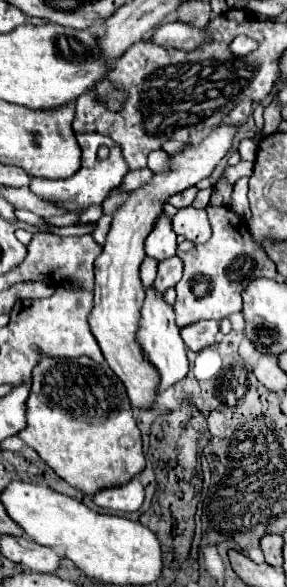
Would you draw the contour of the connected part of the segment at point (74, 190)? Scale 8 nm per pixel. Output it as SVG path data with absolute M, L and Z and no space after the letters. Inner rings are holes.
M96 132L92 134L76 134L78 146L82 146L82 168L68 180L40 180L34 178L30 182L30 190L34 194L38 194L44 200L50 200L58 206L64 206L68 210L86 210L92 204L102 204L110 192L114 188L118 188L122 184L122 178L128 172L128 164L122 156L120 146L116 146L116 142L112 142L108 136L100 136ZM106 146L108 148L108 156L98 156L98 150Z

